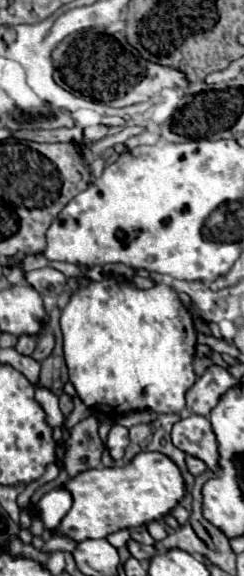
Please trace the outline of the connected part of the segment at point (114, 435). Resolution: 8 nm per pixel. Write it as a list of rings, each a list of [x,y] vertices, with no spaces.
[[[113,425],[107,435],[107,451],[113,461],[121,461],[125,447],[129,445],[129,431],[123,425]]]

